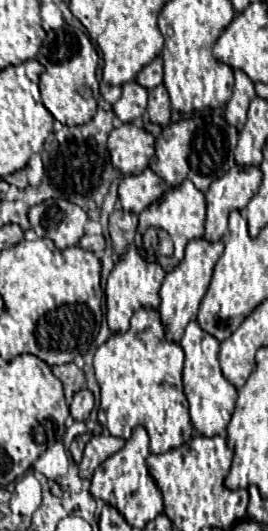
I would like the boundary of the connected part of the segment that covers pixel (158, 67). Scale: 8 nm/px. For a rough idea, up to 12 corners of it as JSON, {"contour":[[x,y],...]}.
{"contour":[[162,57],[138,73],[136,81],[146,89],[162,83]]}

